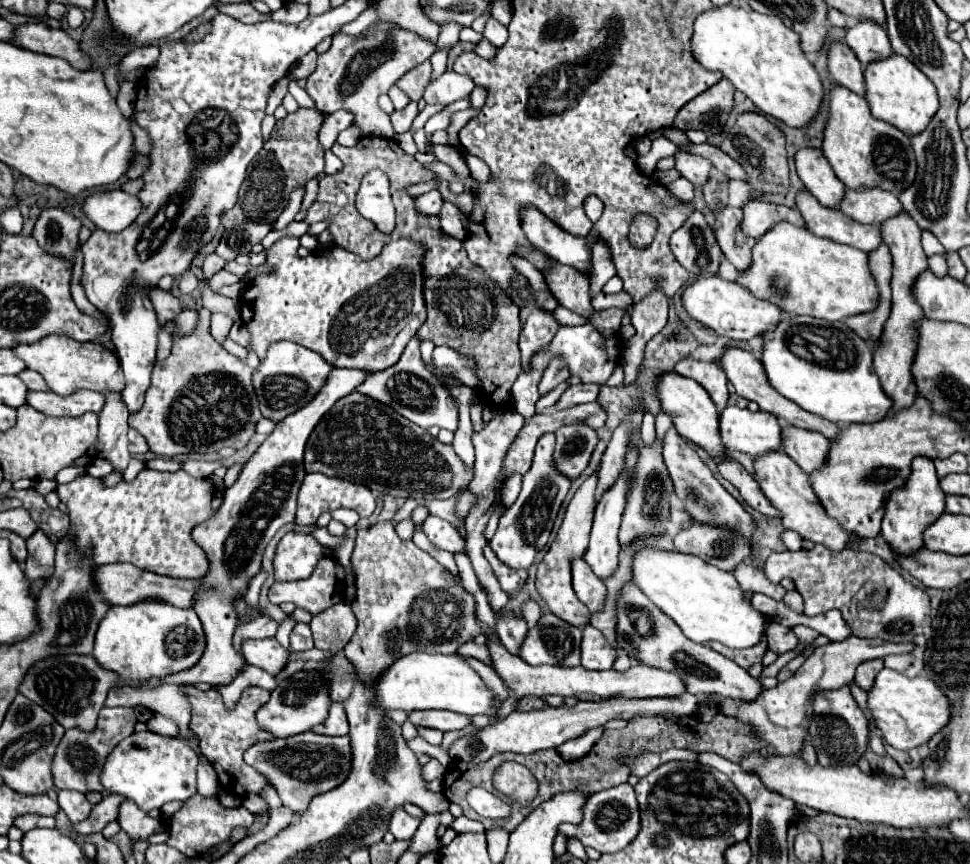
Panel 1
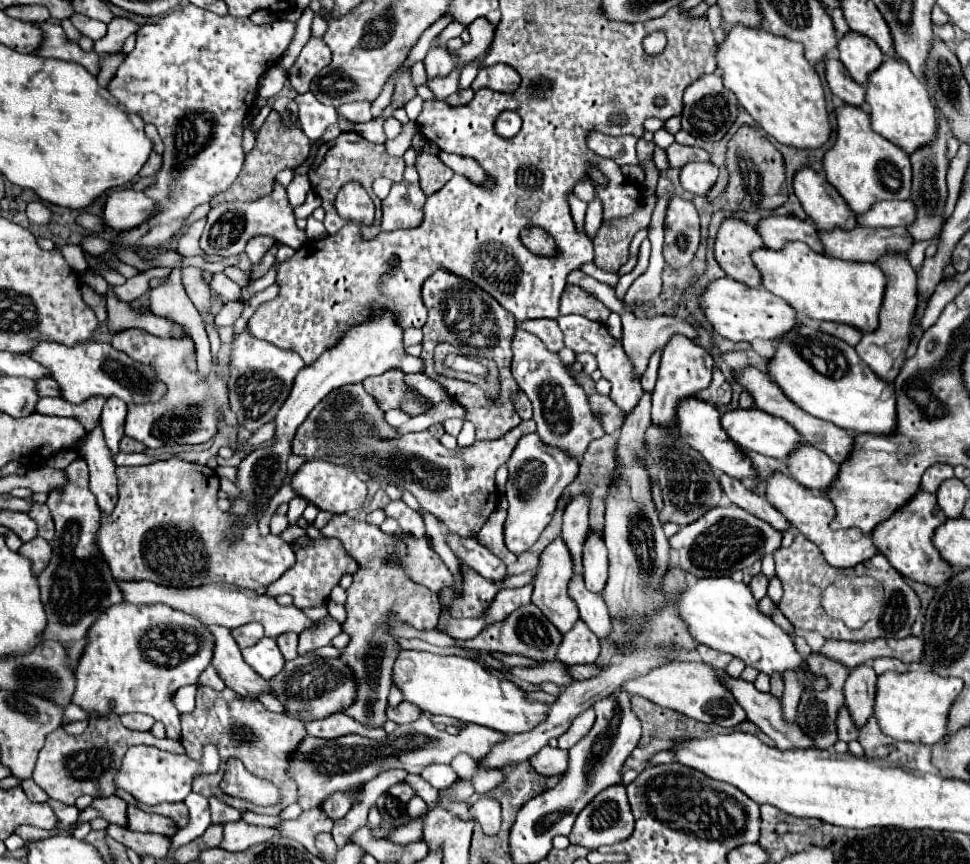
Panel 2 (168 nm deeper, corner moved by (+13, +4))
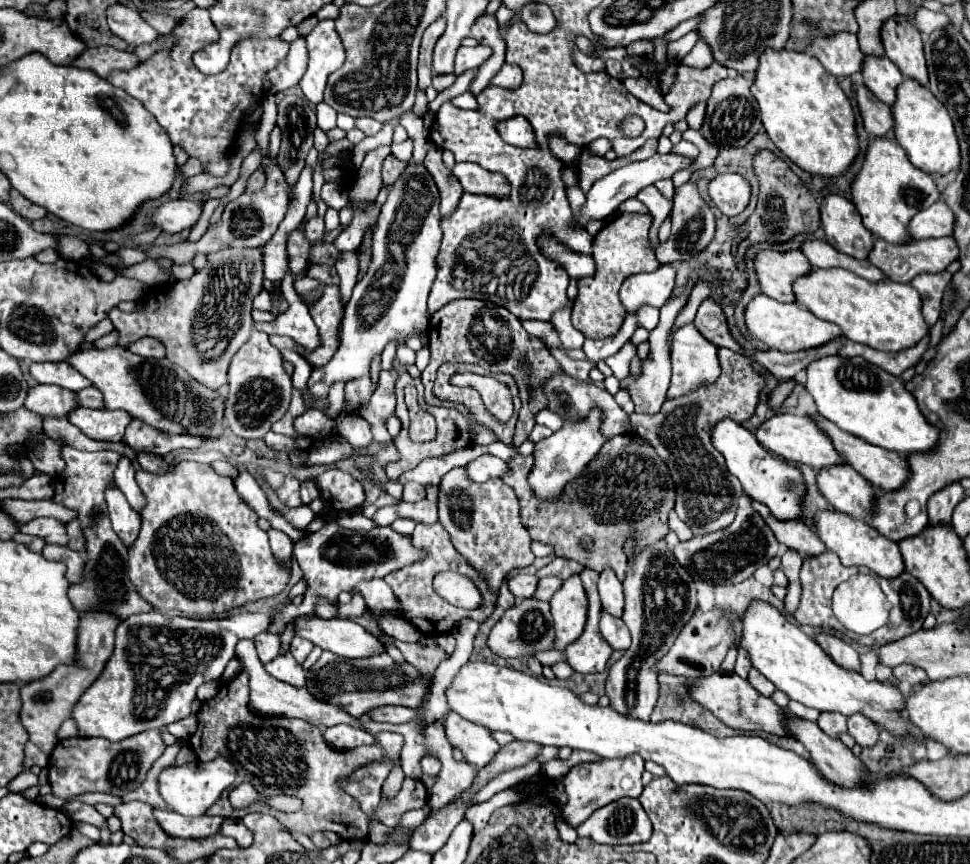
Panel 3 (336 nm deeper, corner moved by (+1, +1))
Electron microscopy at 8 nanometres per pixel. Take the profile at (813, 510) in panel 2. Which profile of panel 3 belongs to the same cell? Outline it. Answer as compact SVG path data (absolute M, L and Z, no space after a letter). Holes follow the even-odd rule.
M818 510L814 516L814 532L820 536L820 540L826 544L828 550L832 550L840 556L840 562L844 566L866 566L872 572L886 576L886 578L894 578L904 570L904 562L902 562L902 556L900 556L896 542L880 536L866 522L852 518L844 512Z

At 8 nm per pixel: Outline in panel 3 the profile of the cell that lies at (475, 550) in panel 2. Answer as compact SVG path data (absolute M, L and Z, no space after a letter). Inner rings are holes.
M516 574L508 580L508 588L516 598L530 598L536 590L538 578L532 574Z

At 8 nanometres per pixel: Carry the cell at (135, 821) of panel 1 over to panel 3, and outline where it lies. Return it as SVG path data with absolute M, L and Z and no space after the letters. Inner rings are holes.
M154 810L154 818L160 824L160 828L176 838L206 838L218 832L224 818L220 816L198 816L198 818L186 818L170 810Z

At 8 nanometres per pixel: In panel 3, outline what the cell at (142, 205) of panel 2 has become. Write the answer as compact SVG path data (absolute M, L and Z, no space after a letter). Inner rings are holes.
M186 198L168 200L154 210L152 226L162 228L164 232L176 234L186 228L192 228L198 222L200 214L202 214L202 206L198 206Z

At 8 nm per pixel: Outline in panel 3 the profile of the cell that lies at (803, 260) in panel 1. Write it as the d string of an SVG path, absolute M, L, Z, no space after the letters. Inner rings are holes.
M814 268L808 274L796 278L792 288L796 304L808 308L822 320L830 320L840 326L842 334L848 340L866 344L876 350L898 352L910 348L928 332L928 326L920 312L920 294L910 284L898 284L892 280L874 284L856 274L850 274L850 270Z

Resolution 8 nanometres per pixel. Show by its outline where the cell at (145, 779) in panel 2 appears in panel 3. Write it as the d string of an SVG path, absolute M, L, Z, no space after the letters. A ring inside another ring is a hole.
M218 754L210 762L194 760L194 762L182 764L182 766L162 768L162 772L158 774L158 792L170 810L174 810L182 816L202 816L208 810L208 806L212 806L216 802L216 798L234 784L236 776L238 776L238 770L234 768L234 764L230 760L226 760L222 754Z

